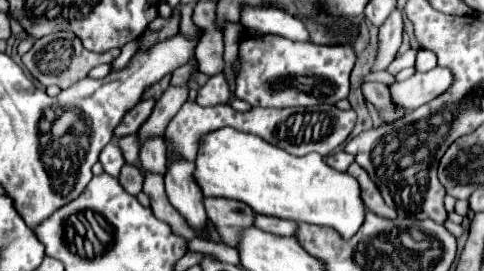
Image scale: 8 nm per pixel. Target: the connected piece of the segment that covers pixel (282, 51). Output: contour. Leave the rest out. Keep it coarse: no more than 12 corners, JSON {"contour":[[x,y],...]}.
{"contour":[[240,43],[236,97],[310,107],[348,97],[350,45]]}

